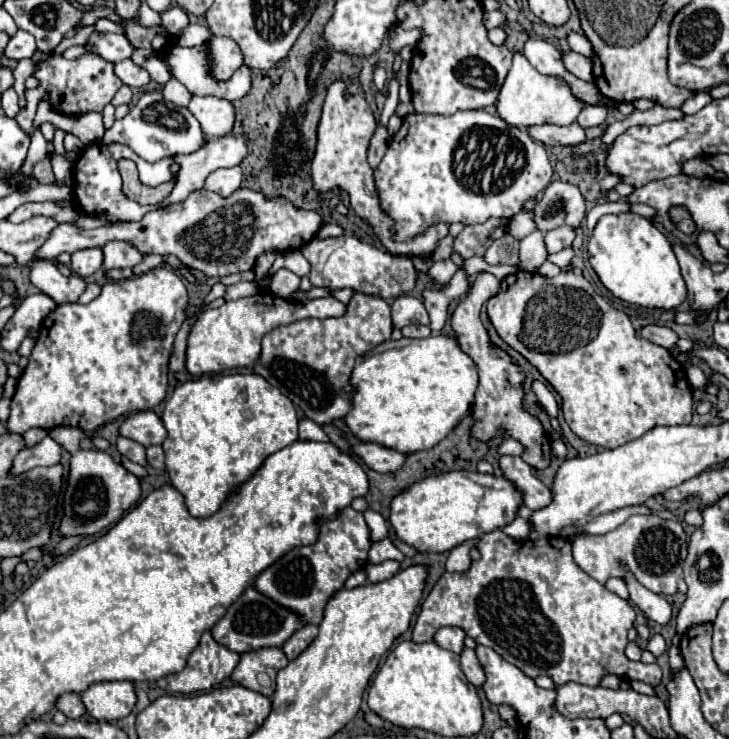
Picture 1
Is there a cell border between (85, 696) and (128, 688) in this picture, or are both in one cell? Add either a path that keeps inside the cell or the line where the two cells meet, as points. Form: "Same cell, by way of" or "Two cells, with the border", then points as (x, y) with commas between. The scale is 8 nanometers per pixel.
Same cell, by way of (100, 702)

